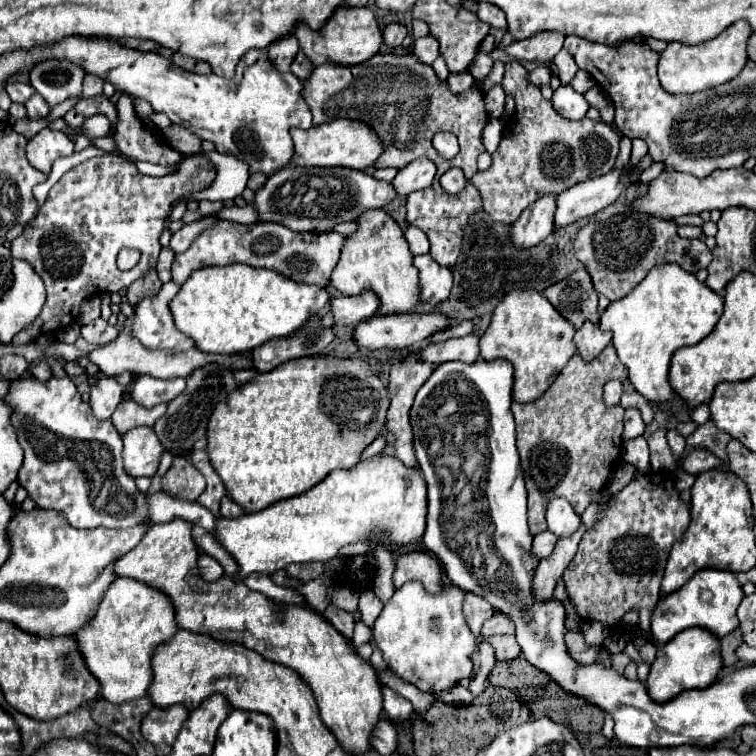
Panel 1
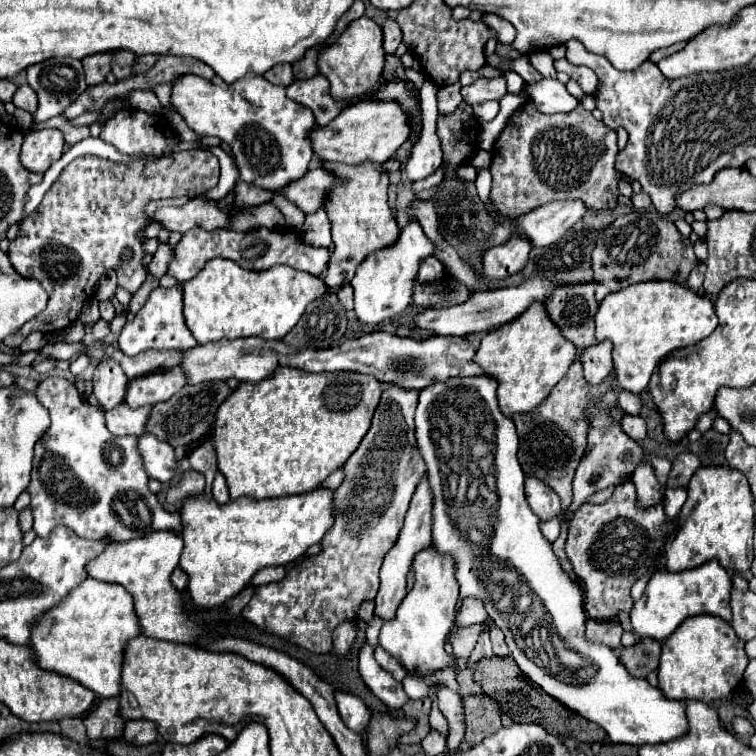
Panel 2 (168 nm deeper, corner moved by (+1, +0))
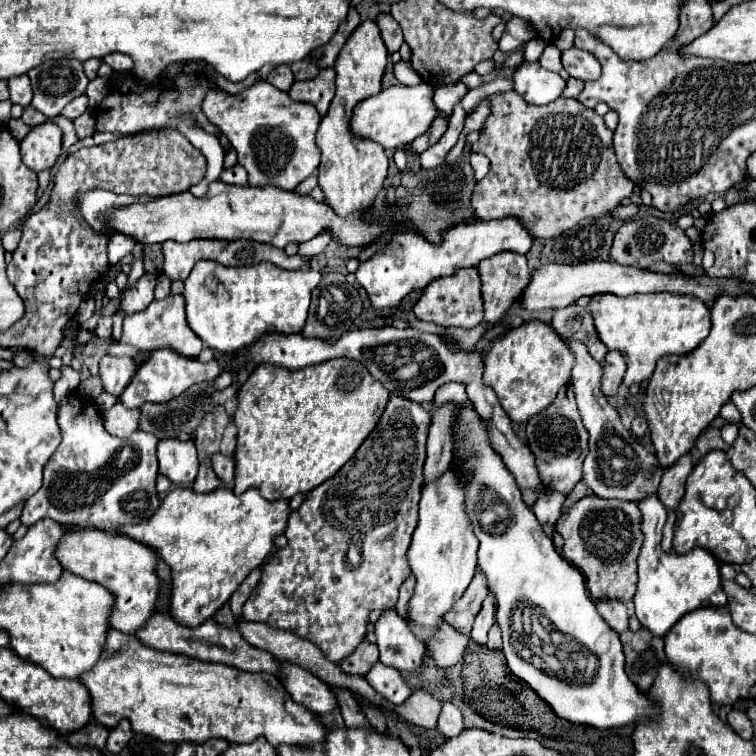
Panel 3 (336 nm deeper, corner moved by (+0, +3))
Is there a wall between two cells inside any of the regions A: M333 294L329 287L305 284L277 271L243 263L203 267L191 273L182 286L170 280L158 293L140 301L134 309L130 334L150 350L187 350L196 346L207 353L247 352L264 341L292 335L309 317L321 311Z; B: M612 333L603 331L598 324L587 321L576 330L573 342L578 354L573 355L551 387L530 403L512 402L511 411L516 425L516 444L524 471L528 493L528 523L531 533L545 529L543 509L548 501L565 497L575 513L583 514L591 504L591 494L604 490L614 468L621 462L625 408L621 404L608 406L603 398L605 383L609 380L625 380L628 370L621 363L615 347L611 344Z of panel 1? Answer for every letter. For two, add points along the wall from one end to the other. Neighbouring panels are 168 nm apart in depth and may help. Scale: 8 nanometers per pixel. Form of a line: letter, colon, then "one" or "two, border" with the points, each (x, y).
A: two, border (181, 286), (178, 293), (169, 303), (170, 311), (174, 325), (196, 345)
B: two, border (610, 344), (588, 363), (578, 353)

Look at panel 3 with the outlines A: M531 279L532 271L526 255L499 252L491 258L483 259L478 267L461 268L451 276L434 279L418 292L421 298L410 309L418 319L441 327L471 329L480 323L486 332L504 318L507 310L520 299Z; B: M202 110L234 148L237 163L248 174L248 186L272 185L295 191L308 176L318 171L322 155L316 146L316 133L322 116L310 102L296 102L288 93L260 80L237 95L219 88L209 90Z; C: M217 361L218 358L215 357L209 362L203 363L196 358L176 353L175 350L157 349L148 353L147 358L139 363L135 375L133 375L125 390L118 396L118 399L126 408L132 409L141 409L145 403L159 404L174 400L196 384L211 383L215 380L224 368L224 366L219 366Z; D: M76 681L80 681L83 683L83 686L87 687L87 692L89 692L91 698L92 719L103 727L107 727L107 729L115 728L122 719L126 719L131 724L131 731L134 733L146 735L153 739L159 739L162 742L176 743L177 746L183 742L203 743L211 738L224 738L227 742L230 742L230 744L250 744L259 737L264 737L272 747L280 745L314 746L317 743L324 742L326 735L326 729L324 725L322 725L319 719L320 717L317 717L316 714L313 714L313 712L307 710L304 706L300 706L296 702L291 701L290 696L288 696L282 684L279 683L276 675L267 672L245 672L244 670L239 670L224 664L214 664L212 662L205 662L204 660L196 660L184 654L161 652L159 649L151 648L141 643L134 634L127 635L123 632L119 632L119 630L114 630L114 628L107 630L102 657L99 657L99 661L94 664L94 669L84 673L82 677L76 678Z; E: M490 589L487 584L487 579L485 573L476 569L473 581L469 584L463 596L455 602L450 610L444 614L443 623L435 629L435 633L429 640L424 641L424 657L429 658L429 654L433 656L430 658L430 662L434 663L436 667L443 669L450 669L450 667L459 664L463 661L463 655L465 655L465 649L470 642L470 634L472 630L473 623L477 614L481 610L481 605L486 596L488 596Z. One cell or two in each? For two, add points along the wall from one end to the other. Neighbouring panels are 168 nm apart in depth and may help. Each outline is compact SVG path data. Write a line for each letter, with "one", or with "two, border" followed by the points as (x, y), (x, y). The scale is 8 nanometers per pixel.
A: two, border (478, 267), (483, 310), (480, 323)
B: one
C: one
D: one
E: two, border (443, 621), (456, 629), (469, 637)

